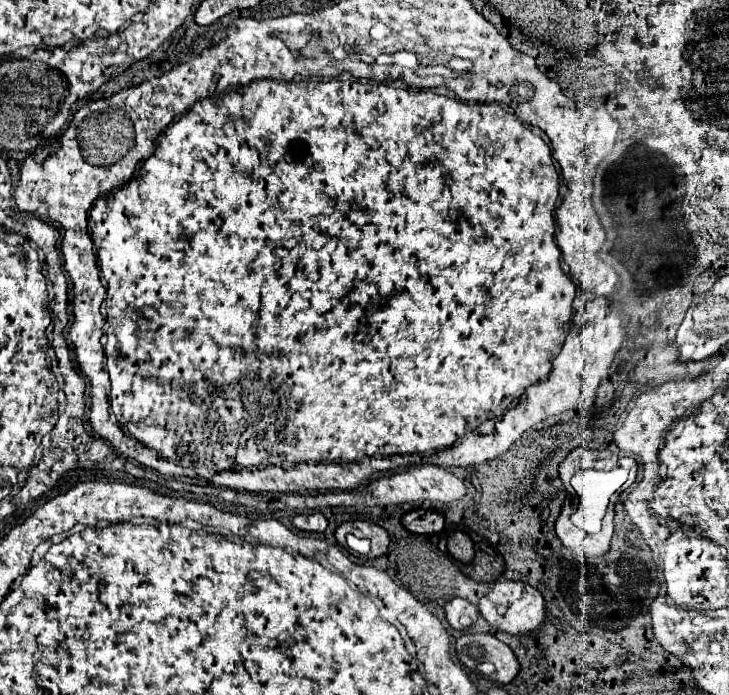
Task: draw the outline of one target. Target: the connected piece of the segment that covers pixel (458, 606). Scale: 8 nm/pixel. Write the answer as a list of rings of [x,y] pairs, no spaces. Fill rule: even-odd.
[[[460,597],[448,601],[444,611],[446,611],[448,623],[454,629],[468,629],[468,627],[474,625],[474,621],[478,617],[478,609],[472,603],[468,603],[466,599],[460,599]]]

